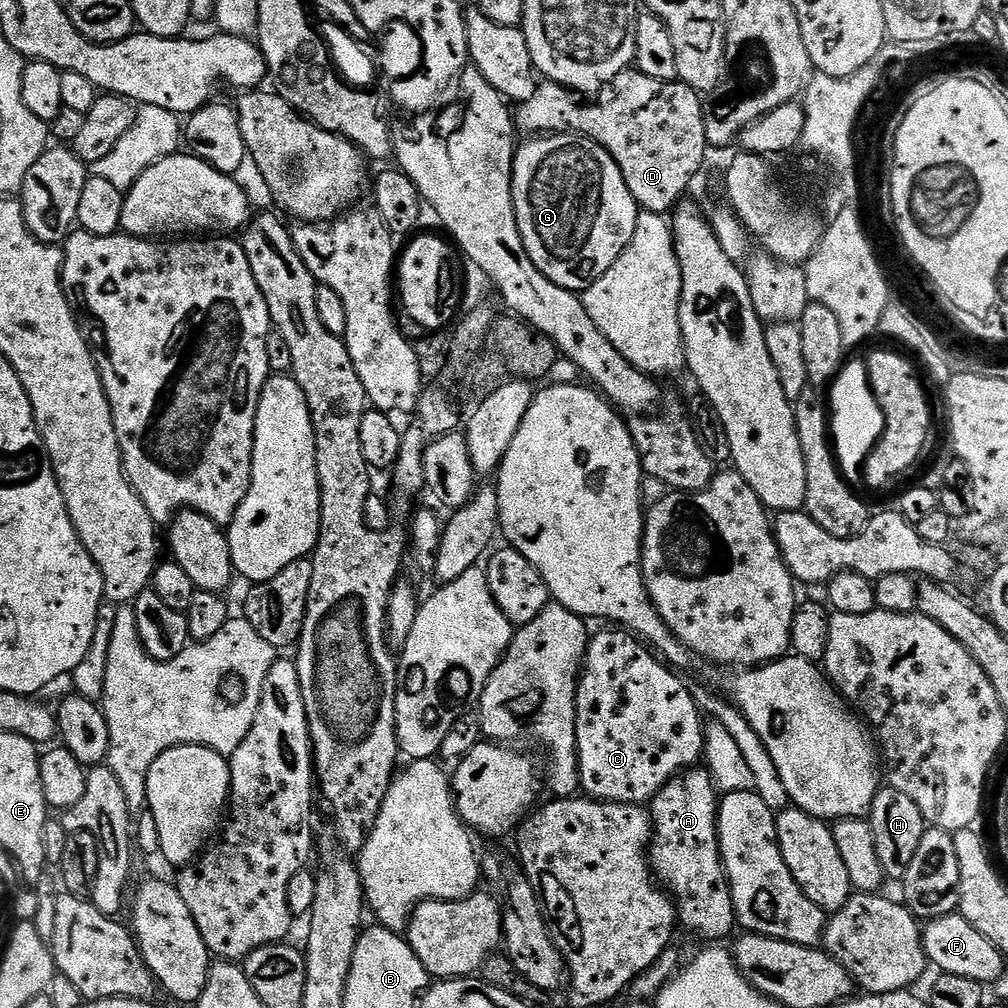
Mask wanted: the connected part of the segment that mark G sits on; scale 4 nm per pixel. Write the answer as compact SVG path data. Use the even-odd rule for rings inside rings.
M570 132L544 134L539 138L525 140L528 141L525 144L523 141L517 147L516 156L512 160L512 197L514 198L516 217L518 218L518 230L522 234L526 254L530 254L530 262L534 262L534 266L538 266L538 270L542 270L542 274L546 274L546 278L550 278L550 282L554 282L571 292L583 294L593 282L598 278L602 278L602 274L606 274L606 270L610 270L610 266L614 266L618 254L622 254L622 250L626 250L630 238L634 238L634 226L638 226L638 218L642 209L637 204L634 194L630 194L630 190L626 186L626 178L622 178L622 170L618 170L612 155L602 146L598 146L598 142Z

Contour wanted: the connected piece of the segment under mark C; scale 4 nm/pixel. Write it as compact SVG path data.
M624 630L615 631L600 632L597 636L595 633L589 639L580 684L576 687L576 757L580 787L583 795L593 800L644 806L668 780L701 763L705 721L688 684L680 681L676 677L679 675L657 659L635 635Z

